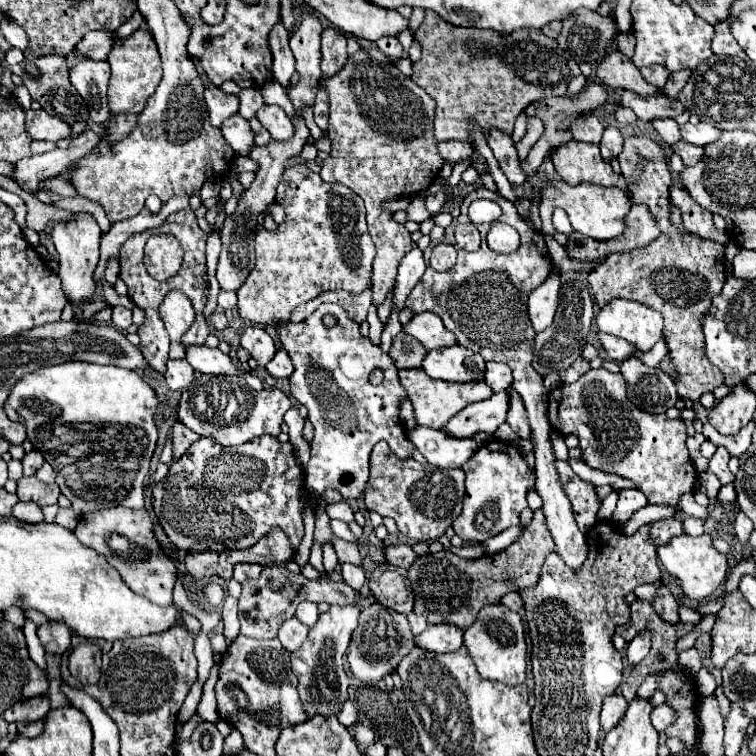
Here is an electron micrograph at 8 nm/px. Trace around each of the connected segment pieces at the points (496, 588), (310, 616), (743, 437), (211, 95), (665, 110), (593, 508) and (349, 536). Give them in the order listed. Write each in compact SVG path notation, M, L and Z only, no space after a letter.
M535 510L531 524L523 530L519 540L515 540L503 552L477 560L465 560L449 550L419 556L407 574L415 594L415 612L423 614L429 624L451 622L459 628L467 628L475 620L481 606L499 602L499 596L505 592L517 592L533 586L543 560L551 550L555 550L555 542L545 526L543 512Z
M303 602L303 604L299 604L295 616L297 616L303 624L307 624L307 626L311 628L311 626L317 622L317 616L319 616L317 604L315 604L315 602Z
M754 419L749 422L739 434L735 434L735 436L721 436L719 432L715 432L715 430L711 428L709 422L703 424L703 436L705 436L711 444L715 444L715 446L725 446L731 456L741 456L741 454L749 448L749 444L751 444L751 434L753 434L754 430Z
M209 84L203 96L205 96L207 108L209 108L209 122L213 126L221 126L223 120L235 116L239 110L239 96L227 94L219 86Z
M623 92L621 104L625 108L631 108L639 120L653 122L653 120L665 120L665 118L677 118L685 112L683 104L669 96L637 96L635 92Z
M559 462L557 470L559 470L561 484L571 500L575 520L581 532L587 534L587 530L597 522L597 510L601 506L601 500L597 496L597 486L593 486L587 480L581 480L567 462Z
M331 519L330 527L337 537L347 540L348 542L353 542L357 545L358 539L351 532L347 523L342 520Z

